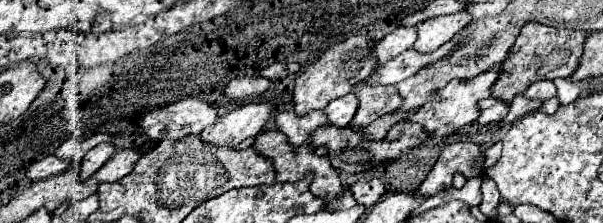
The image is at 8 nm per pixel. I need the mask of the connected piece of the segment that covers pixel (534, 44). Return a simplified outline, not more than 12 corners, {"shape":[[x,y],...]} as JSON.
{"shape":[[525,23],[493,97],[511,101],[539,81],[541,61],[567,47],[567,65],[545,79],[569,77],[577,69],[585,31]]}

